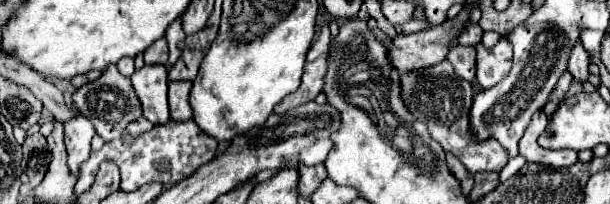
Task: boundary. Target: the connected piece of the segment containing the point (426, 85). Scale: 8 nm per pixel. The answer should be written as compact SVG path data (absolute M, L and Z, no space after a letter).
M446 59L438 65L400 75L400 95L404 105L408 105L408 111L412 111L418 121L424 121L428 125L432 139L436 139L444 147L444 151L454 153L470 173L502 171L502 167L508 163L508 153L500 143L476 141L476 135L472 133L472 125L468 121L468 109L472 107L474 97L472 83L456 77L452 65Z

